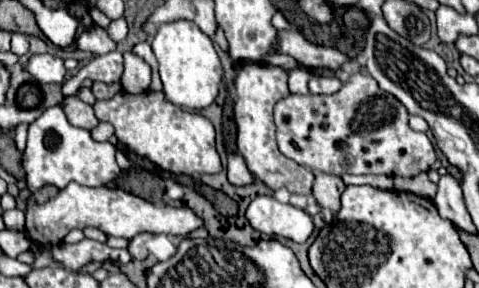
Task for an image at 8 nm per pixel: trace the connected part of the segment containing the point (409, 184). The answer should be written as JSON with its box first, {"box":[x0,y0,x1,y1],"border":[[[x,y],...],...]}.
{"box":[393,174,437,199],"border":[[[419,174],[415,178],[393,178],[393,186],[395,190],[403,190],[403,192],[411,192],[424,198],[434,199],[437,193],[437,184],[433,184],[427,174]]]}

